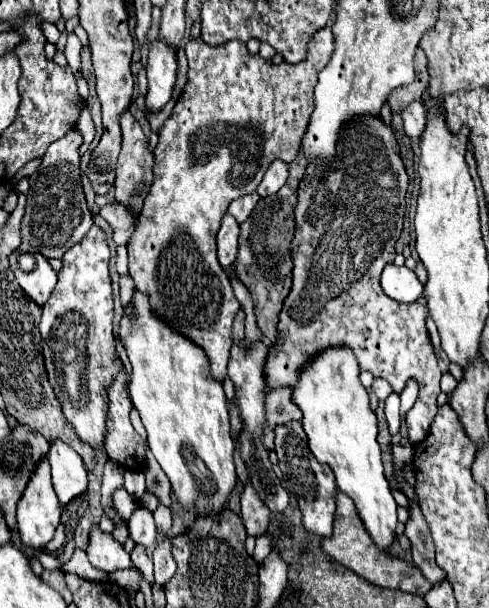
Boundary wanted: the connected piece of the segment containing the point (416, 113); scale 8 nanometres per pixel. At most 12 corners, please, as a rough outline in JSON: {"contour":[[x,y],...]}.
{"contour":[[412,101],[404,111],[404,131],[418,139],[426,125],[422,101]]}

